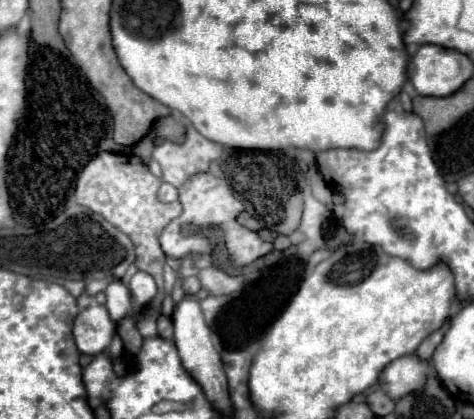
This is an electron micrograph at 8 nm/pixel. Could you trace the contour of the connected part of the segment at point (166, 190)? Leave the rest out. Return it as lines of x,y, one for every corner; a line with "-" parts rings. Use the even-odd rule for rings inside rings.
169,182
161,184
161,188
159,188
159,200
161,202
175,202
177,196
179,196
179,192
173,184
169,184

